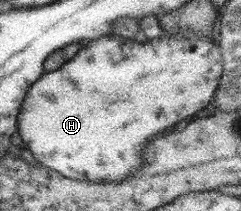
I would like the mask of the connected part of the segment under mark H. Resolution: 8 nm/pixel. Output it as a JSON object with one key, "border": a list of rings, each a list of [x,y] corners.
{"border":[[[189,30],[173,36],[163,33],[157,38],[146,38],[141,43],[135,43],[133,39],[109,33],[85,41],[69,61],[51,73],[44,72],[29,86],[17,117],[17,132],[22,145],[33,153],[37,163],[65,175],[67,179],[109,183],[139,169],[141,159],[137,153],[147,143],[147,139],[151,139],[151,135],[176,121],[189,119],[195,111],[205,109],[213,100],[213,92],[220,83],[221,74],[219,46],[209,36],[193,35]]]}

